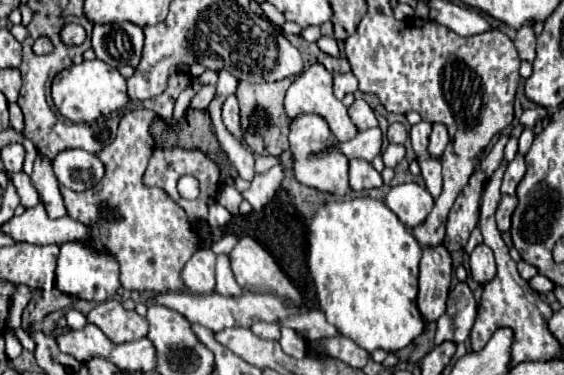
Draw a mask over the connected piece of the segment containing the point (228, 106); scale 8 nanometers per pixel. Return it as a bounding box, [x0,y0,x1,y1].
[222,94,242,140]

